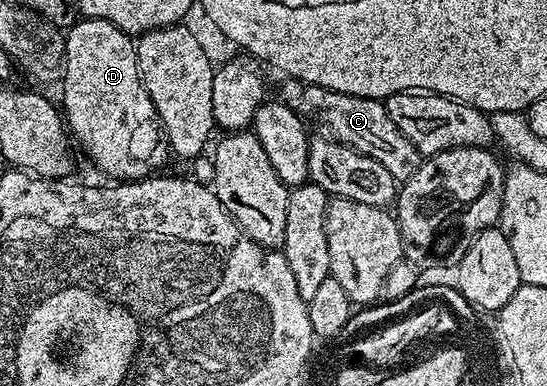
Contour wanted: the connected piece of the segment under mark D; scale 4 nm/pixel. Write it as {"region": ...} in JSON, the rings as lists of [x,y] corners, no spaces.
{"region":[[[76,19],[66,29],[65,60],[63,62],[63,104],[61,112],[65,117],[70,135],[79,139],[79,144],[91,155],[91,160],[103,172],[115,176],[116,181],[130,182],[150,177],[169,157],[167,135],[159,121],[157,110],[143,85],[143,79],[137,66],[135,53],[136,41],[104,20]]]}

